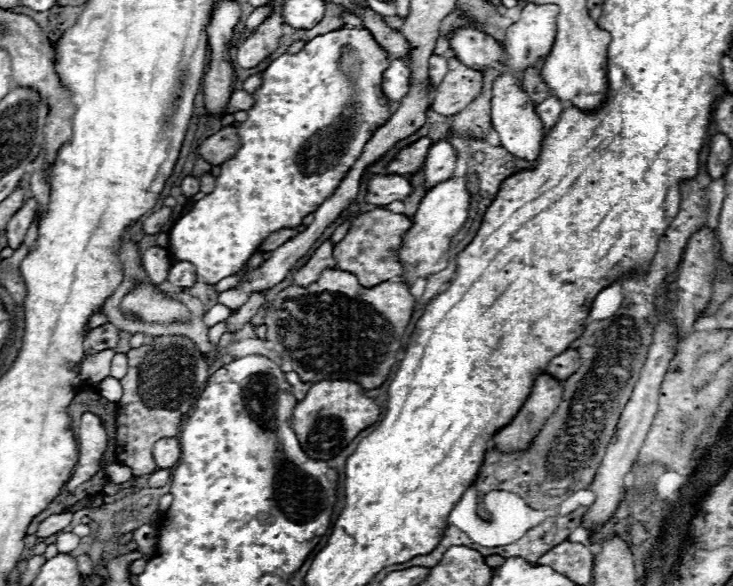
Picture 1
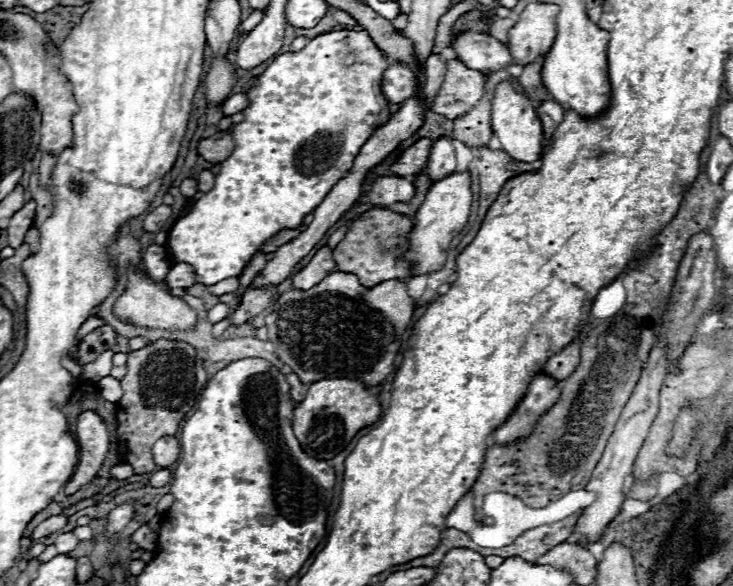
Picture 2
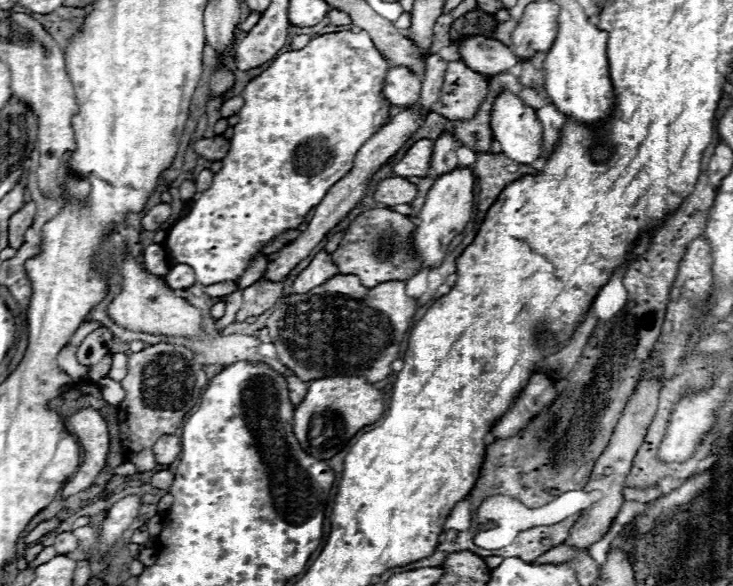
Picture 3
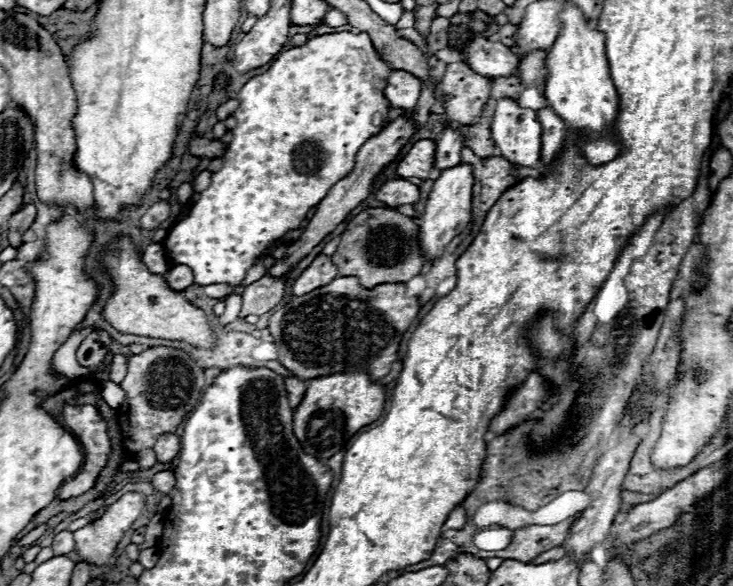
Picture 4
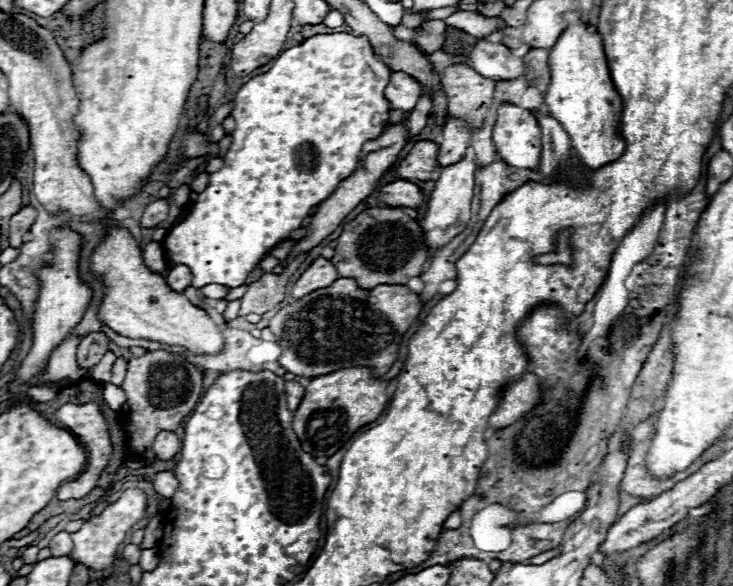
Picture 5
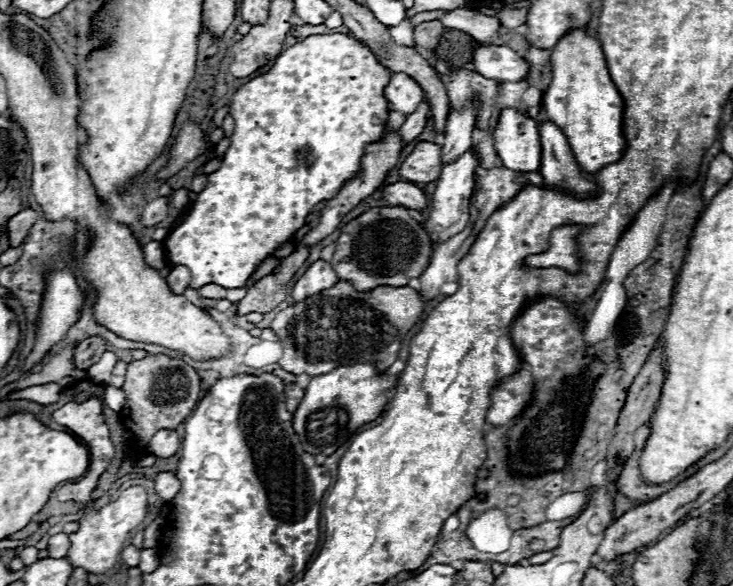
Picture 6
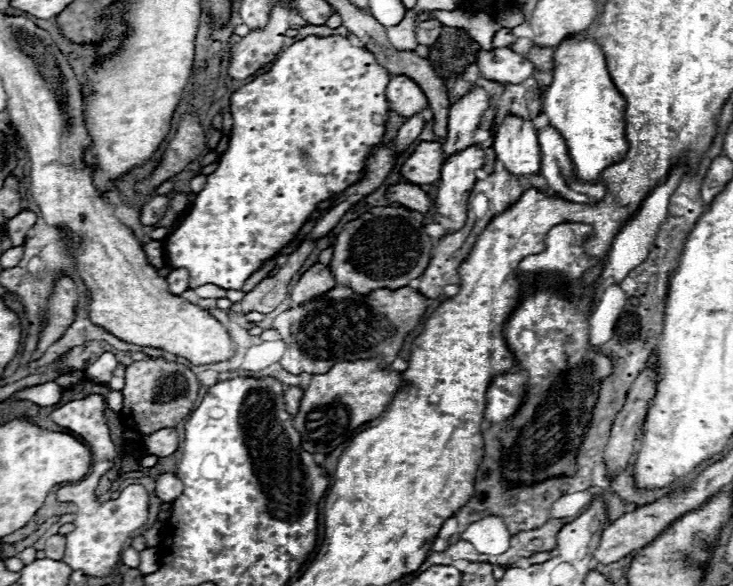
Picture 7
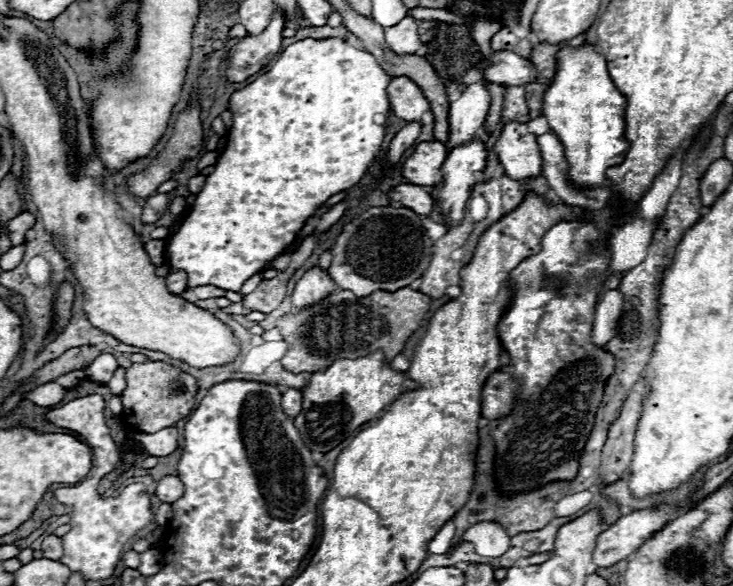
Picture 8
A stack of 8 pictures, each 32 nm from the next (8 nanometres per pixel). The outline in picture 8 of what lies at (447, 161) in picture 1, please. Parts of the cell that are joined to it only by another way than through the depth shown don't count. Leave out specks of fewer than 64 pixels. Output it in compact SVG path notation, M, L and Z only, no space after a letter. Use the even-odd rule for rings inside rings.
M482 82L470 84L462 96L450 104L450 134L446 140L446 150L452 152L456 146L466 144L474 138L476 130L482 126L490 108L490 94Z

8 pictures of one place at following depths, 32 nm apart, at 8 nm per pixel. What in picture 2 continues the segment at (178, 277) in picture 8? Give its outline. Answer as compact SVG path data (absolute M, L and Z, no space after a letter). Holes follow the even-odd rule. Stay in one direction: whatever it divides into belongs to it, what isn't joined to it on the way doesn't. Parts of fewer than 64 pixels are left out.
M178 262L170 268L166 276L166 284L172 288L190 288L196 284L196 274L192 266L186 266L186 262Z

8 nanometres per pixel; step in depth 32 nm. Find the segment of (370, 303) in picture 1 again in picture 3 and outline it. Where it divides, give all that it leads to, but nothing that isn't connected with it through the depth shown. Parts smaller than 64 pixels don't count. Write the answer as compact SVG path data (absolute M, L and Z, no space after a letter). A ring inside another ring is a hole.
M336 274L306 294L284 294L272 308L272 314L266 320L266 328L270 332L272 344L276 346L278 360L298 378L302 378L302 382L350 374L364 376L370 384L376 384L392 372L392 362L398 358L400 342L416 314L416 308L418 302L406 294L404 282L390 280L374 288L364 288L352 274Z

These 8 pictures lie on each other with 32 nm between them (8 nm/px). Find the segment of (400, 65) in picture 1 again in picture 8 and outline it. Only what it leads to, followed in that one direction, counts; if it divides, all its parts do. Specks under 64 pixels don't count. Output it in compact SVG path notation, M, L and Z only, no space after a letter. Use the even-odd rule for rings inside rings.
M392 76L386 94L390 110L404 122L422 120L422 116L430 110L426 96L418 88L418 84L406 76Z

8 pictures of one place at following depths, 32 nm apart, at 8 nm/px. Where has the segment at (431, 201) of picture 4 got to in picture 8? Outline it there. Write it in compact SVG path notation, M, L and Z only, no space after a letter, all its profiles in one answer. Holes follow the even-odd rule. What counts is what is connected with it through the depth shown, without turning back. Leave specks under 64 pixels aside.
M474 140L470 144L464 144L460 148L454 148L448 158L442 164L442 182L438 184L438 198L436 198L436 206L438 212L442 216L442 222L446 228L450 226L458 226L464 218L464 210L466 210L466 200L472 192L472 188L476 186L476 174L482 172L486 168L486 148L480 140Z

